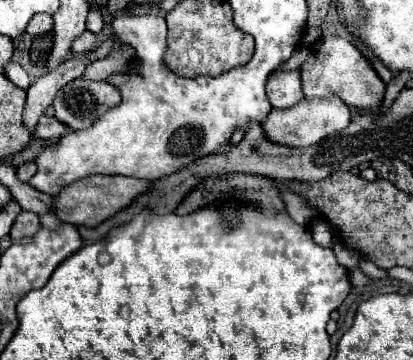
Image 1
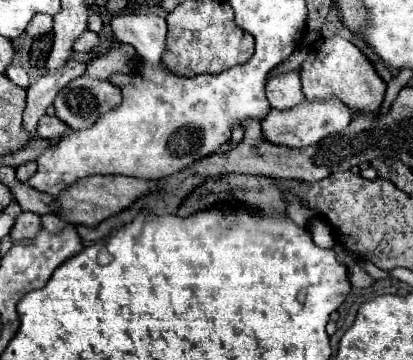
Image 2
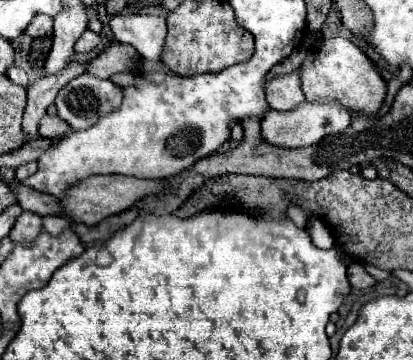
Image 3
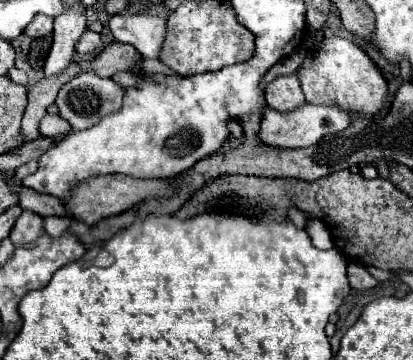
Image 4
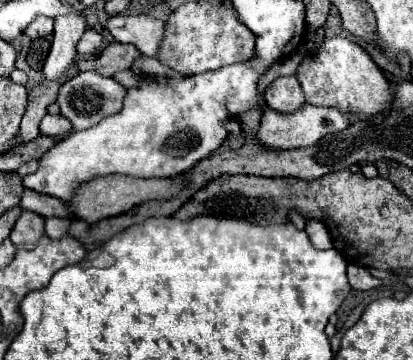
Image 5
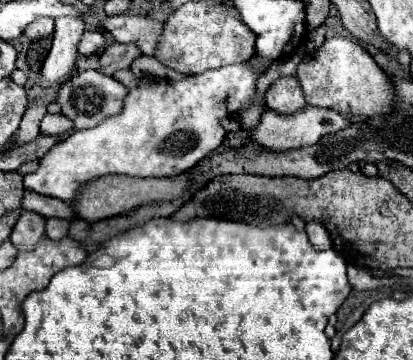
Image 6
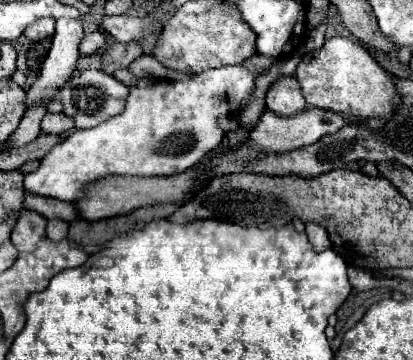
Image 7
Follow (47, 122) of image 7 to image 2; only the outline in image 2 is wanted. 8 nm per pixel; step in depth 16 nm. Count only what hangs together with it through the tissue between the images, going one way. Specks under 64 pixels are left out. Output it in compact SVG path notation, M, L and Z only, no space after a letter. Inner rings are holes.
M42 116L40 118L40 124L38 124L38 136L40 138L54 142L68 132L70 132L70 126L66 122L62 122L60 118L56 118L56 116Z

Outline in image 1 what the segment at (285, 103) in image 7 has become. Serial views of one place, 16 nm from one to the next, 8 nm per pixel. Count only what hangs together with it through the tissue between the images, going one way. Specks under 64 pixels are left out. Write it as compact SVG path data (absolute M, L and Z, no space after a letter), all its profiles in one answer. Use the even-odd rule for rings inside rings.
M292 70L292 72L278 72L278 74L270 76L270 80L266 84L266 96L268 96L272 108L280 108L280 110L292 108L294 104L304 100L300 72Z

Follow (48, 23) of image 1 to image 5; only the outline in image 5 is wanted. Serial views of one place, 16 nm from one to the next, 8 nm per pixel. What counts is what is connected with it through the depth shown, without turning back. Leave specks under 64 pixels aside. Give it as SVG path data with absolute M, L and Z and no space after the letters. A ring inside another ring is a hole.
M38 16L26 30L24 34L32 40L38 40L38 38L44 38L44 36L50 36L54 32L54 20L48 18L48 16Z

